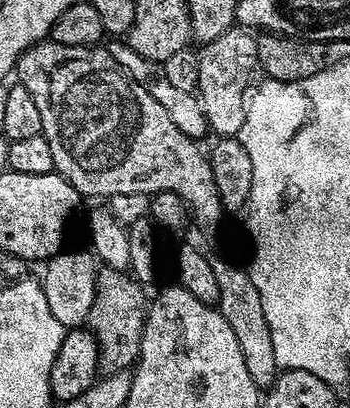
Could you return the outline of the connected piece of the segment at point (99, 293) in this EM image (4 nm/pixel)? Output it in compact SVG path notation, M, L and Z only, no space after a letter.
M102 266L96 272L97 291L94 293L94 304L91 305L87 330L93 334L97 342L97 366L101 375L114 375L128 370L136 364L141 353L141 338L145 328L145 313L147 310L147 295L143 292L142 284L138 283L133 275L125 271L117 271L113 267Z

